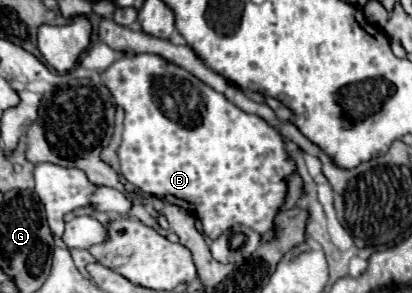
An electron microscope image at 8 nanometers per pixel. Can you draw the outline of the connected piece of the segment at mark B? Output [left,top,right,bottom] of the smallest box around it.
[100,54,296,240]

